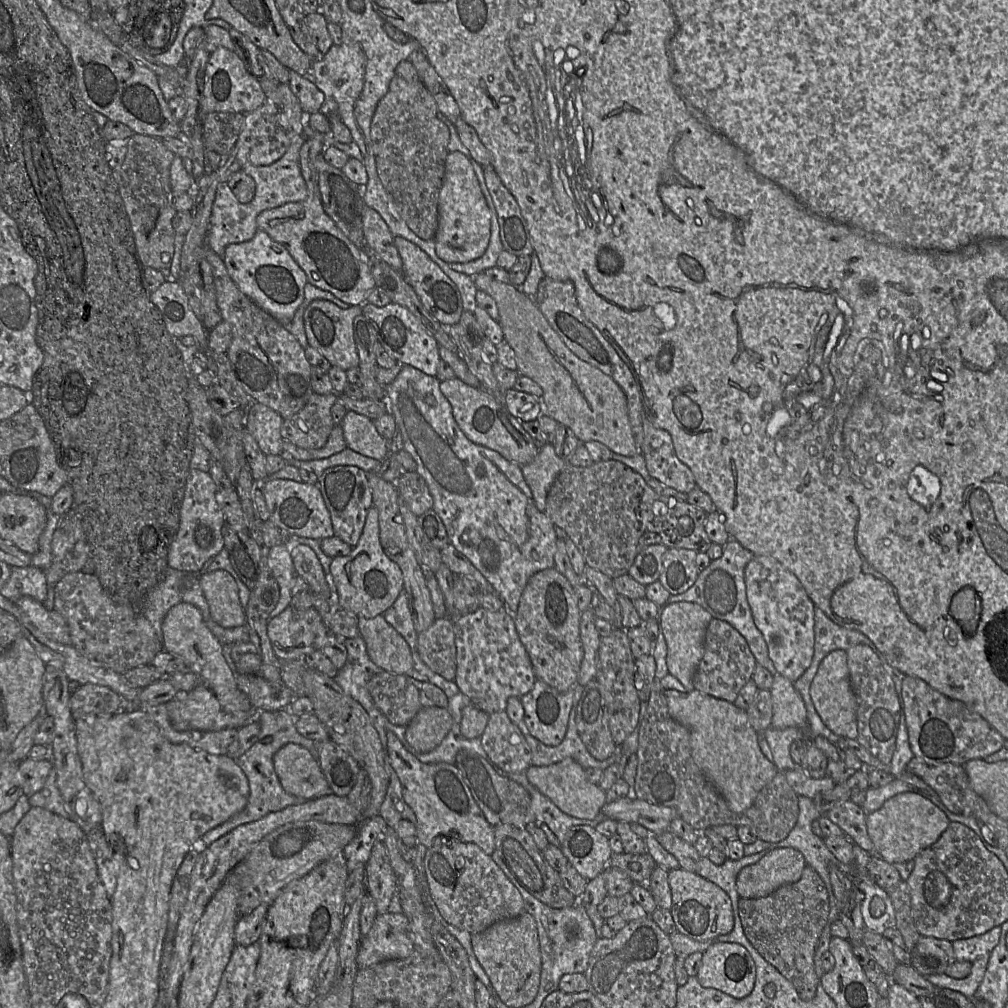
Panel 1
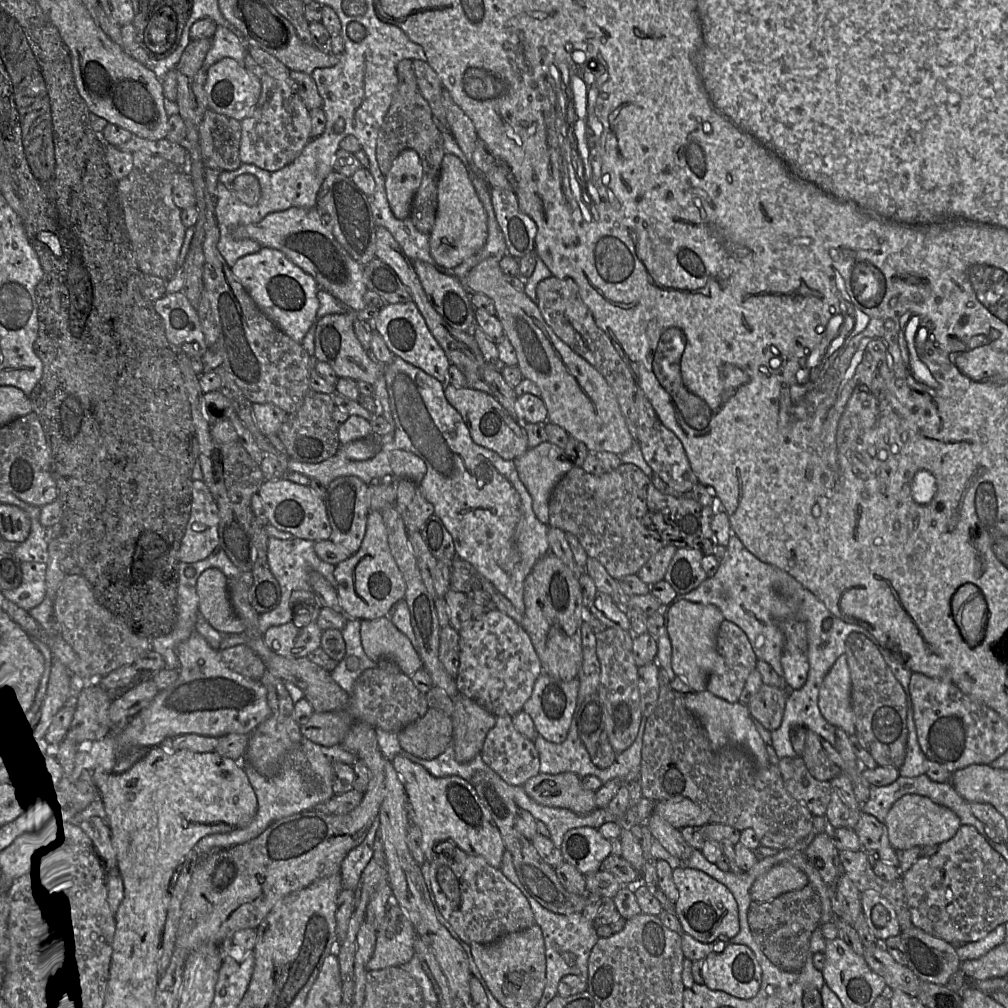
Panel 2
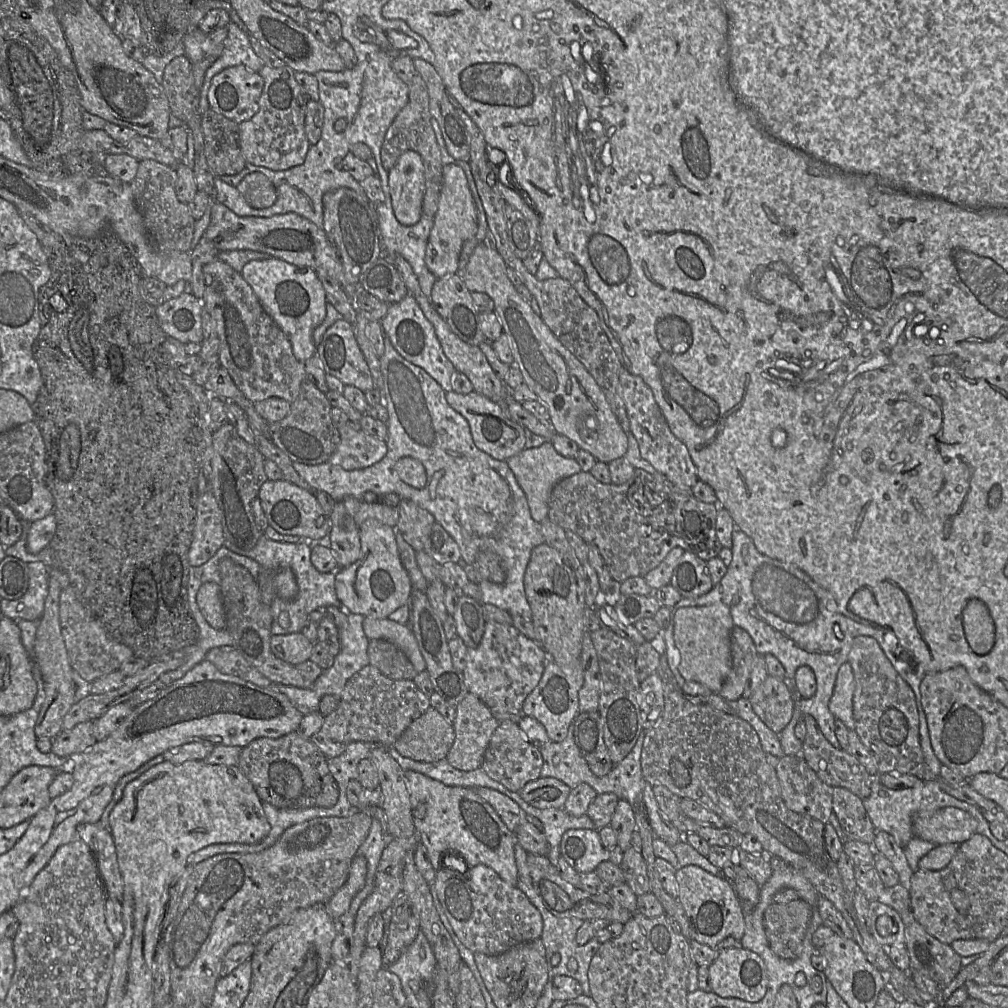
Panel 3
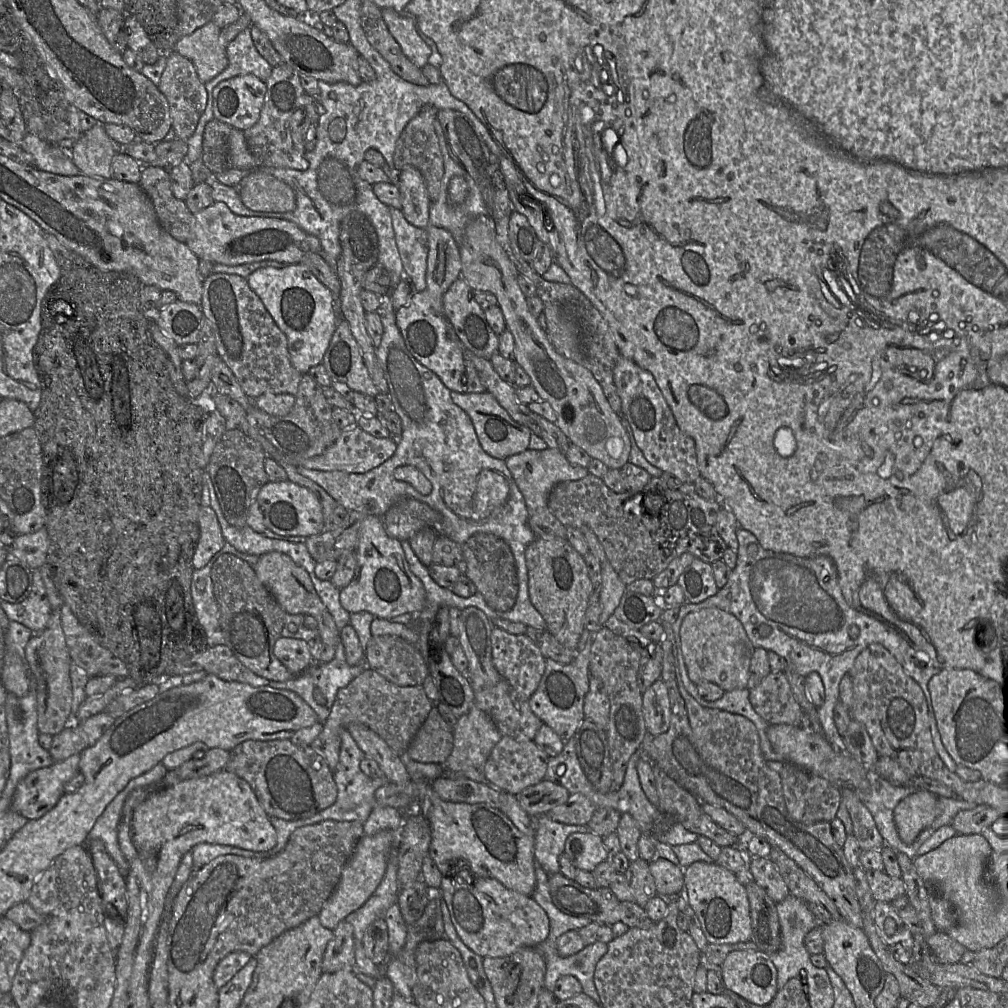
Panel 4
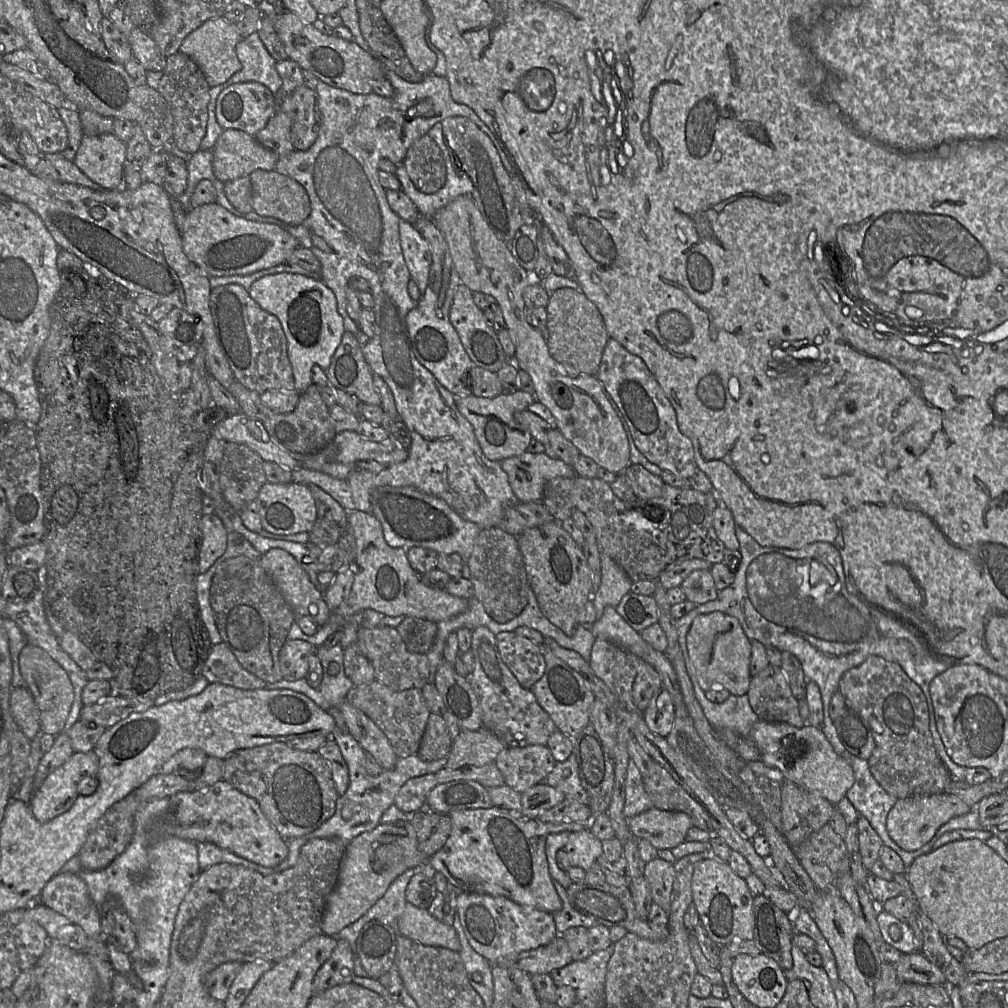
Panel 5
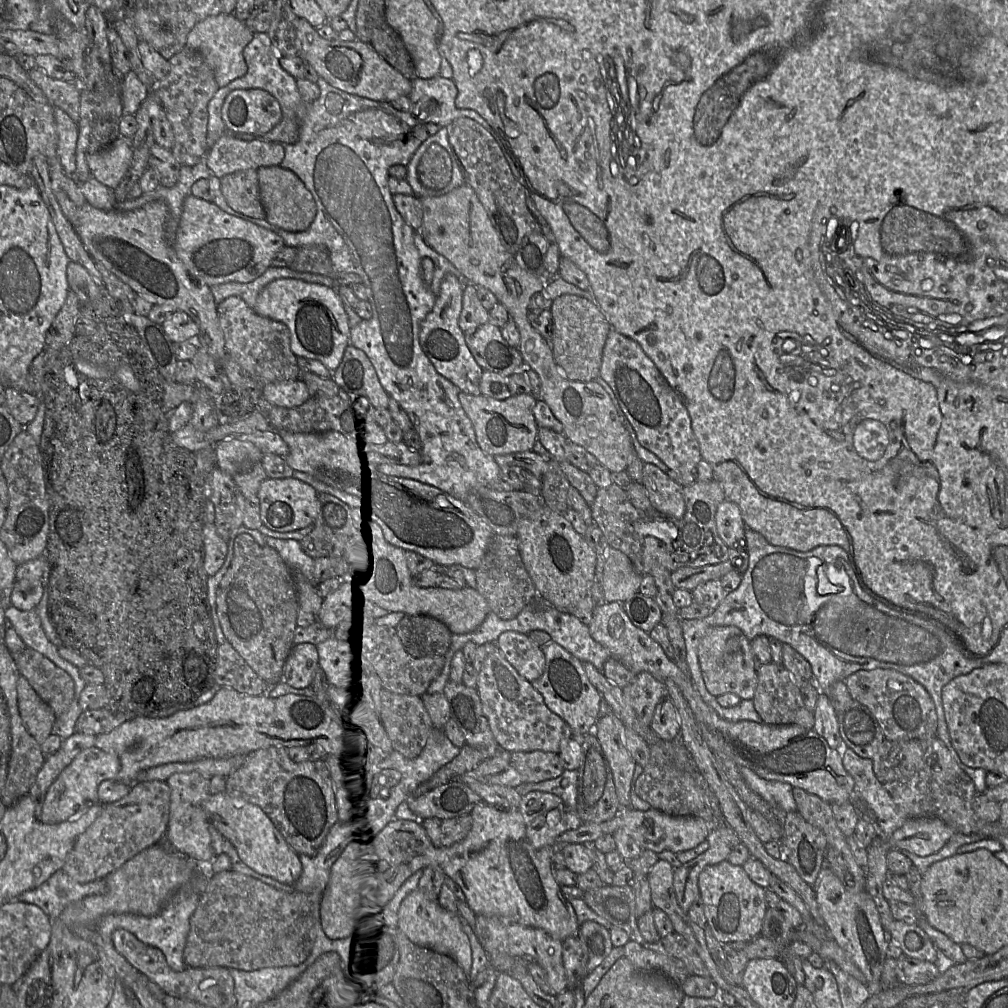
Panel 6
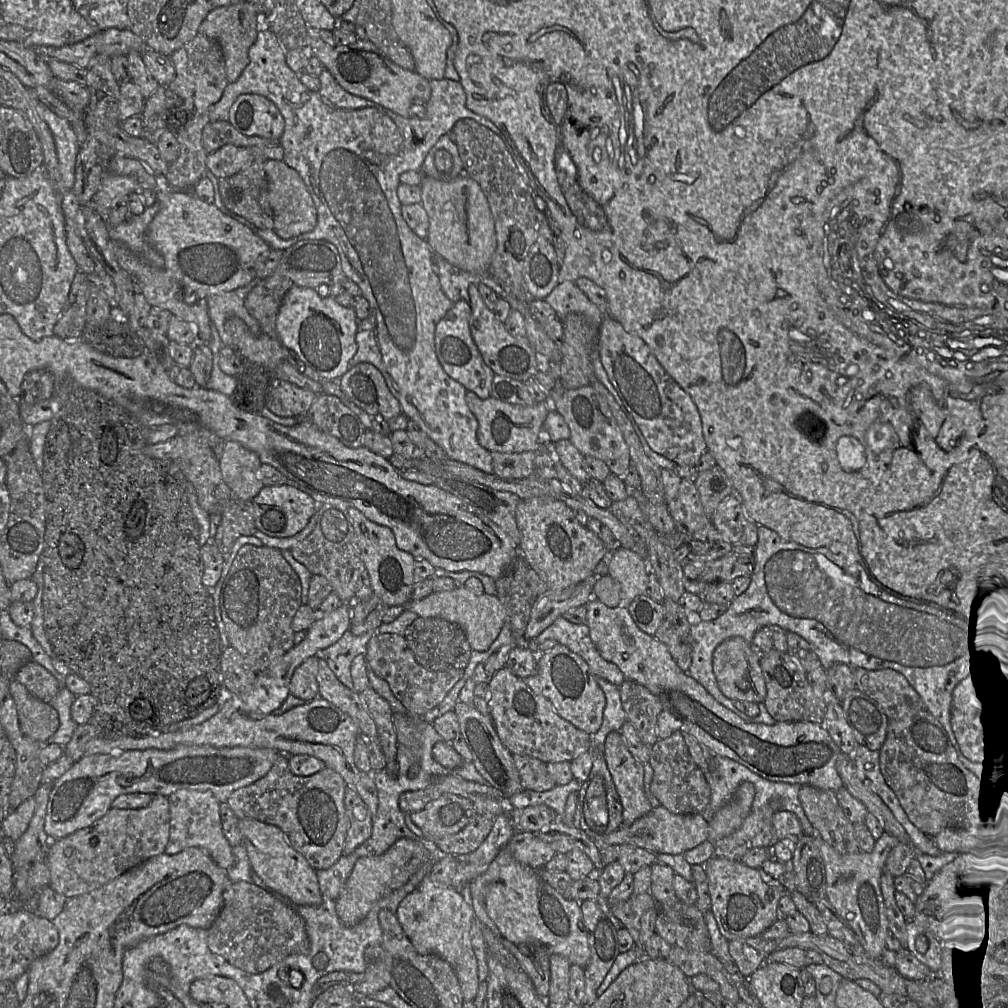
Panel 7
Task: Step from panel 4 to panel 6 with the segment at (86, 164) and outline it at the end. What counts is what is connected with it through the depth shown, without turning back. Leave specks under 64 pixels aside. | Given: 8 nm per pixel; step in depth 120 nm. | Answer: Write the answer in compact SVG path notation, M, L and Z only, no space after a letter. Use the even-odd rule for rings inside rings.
M118 137L111 145L87 157L92 177L114 190L126 172L133 157L131 141Z

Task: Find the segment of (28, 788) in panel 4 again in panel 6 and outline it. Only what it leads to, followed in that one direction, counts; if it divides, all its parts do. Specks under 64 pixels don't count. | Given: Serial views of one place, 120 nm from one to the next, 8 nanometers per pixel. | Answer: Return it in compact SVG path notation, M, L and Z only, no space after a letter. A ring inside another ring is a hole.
M90 747L80 752L49 787L40 813L40 821L58 824L77 817L90 806L99 803L98 786L105 780L115 780L120 770L119 758L114 753Z

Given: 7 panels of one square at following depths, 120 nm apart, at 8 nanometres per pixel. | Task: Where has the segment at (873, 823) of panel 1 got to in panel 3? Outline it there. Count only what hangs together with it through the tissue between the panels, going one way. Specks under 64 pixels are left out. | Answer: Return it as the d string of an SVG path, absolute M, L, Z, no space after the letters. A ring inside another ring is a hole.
M945 807L915 813L912 831L914 837L937 845L961 844L977 833L978 825L978 821L968 812L956 807Z

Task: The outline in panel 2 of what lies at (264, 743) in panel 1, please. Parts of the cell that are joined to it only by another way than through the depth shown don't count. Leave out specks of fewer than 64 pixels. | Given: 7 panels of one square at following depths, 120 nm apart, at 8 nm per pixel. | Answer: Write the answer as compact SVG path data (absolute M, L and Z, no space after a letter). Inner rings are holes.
M302 738L300 744L308 766L313 773L312 777L301 775L296 769L283 769L276 776L266 777L260 774L244 759L240 761L249 783L257 798L257 812L255 818L244 828L222 834L211 834L201 838L194 846L194 851L204 857L214 851L244 844L263 833L273 822L303 811L313 810L334 796L332 785L334 779L334 763L340 762L353 766L357 757L344 749L341 745L324 747Z

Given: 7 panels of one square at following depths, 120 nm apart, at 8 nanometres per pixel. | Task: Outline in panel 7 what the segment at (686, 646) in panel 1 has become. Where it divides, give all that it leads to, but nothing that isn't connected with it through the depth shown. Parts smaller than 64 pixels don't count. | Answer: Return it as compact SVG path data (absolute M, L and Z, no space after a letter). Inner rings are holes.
M731 637L720 643L713 652L712 664L718 687L725 697L756 704L764 702L766 687L759 660L745 639Z

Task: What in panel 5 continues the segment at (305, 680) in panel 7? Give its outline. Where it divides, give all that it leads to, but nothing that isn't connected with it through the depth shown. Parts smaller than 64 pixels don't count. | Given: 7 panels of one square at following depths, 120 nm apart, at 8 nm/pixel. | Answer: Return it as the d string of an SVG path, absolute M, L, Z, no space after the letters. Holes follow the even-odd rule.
M287 639L279 652L282 677L288 681L305 678L309 658L315 648L311 643L302 639Z

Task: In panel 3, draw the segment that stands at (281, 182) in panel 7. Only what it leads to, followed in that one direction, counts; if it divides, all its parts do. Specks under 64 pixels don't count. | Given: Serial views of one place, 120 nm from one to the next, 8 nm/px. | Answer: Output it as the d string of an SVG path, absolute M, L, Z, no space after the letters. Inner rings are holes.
M262 173L247 174L236 189L242 195L246 203L254 209L265 209L272 206L277 193L273 183Z

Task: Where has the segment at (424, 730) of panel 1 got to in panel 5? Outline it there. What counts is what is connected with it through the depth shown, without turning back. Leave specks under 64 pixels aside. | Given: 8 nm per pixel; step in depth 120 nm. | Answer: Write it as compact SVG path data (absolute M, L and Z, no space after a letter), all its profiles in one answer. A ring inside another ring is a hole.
M430 713L417 755L424 761L436 761L446 758L452 745L453 740L443 716Z

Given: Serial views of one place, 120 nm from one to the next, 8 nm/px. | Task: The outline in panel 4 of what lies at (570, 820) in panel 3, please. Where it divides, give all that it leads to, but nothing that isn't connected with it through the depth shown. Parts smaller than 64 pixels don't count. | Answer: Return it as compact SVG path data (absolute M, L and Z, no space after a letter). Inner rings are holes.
M546 814L537 817L534 824L535 859L549 875L560 872L559 857L564 852L566 839L572 833L587 830L586 825L557 822Z

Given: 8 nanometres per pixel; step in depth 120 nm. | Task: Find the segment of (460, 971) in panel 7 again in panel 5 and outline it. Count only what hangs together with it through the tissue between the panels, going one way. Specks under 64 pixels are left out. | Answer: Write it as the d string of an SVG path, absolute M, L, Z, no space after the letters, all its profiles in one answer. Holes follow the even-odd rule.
M407 903L396 922L397 932L427 946L444 947L460 952L461 944L453 926L447 925L426 909Z

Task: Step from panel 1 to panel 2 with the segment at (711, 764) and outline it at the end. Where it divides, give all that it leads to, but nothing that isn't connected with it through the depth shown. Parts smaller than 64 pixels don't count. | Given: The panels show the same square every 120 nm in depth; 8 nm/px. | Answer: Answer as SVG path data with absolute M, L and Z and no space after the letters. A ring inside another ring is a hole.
M708 690L685 694L682 701L703 725L713 748L722 748L727 744L739 745L752 754L758 768L762 769L770 764L766 744L758 733L746 705L740 702L730 703Z

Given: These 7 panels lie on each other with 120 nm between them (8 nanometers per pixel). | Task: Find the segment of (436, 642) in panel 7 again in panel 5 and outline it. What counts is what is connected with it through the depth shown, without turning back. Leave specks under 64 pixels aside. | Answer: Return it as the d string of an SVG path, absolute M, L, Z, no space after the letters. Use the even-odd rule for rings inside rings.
M406 616L396 629L407 649L420 654L427 654L437 635L436 622L411 616Z

